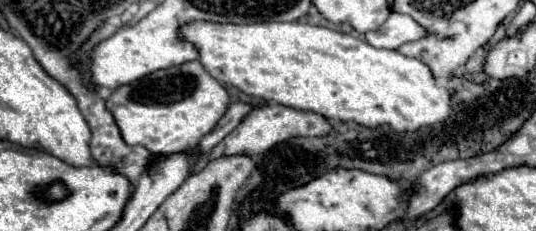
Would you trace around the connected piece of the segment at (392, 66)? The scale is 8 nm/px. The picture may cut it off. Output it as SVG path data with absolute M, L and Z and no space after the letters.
M195 21L181 27L181 37L191 41L199 49L201 65L213 79L225 85L239 87L245 95L273 101L299 111L313 111L329 121L353 121L363 127L389 127L399 133L413 133L421 127L435 123L447 123L451 117L453 91L439 87L431 69L413 57L401 55L391 49L377 49L363 39L347 33L339 33L327 27L307 23L251 23L251 25L227 25Z

